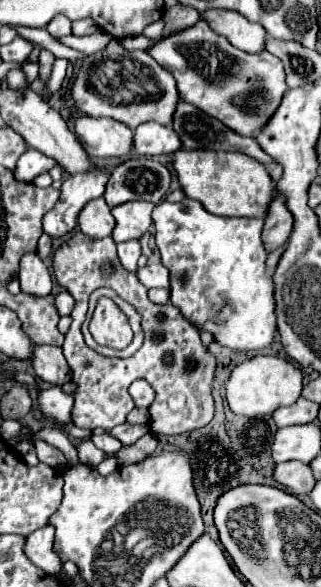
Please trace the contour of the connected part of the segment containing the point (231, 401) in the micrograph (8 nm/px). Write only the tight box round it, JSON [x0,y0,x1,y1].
[225,355,303,417]

